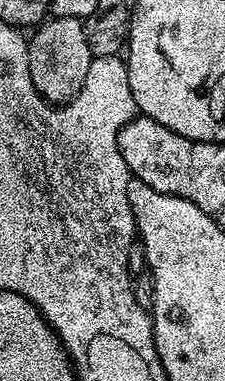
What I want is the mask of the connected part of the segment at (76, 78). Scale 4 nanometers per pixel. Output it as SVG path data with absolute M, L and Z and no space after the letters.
M53 16L40 23L32 34L28 39L29 71L35 88L42 98L54 104L71 101L85 87L89 80L89 69L95 61L84 36L84 21L80 18Z

